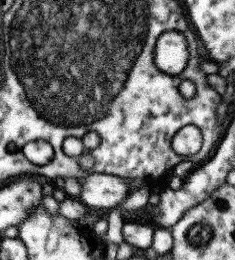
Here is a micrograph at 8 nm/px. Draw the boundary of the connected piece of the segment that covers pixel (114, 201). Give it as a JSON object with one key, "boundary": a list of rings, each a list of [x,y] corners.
{"boundary":[[[92,173],[81,183],[81,196],[77,199],[89,208],[114,210],[123,203],[130,191],[125,178],[109,174]]]}

